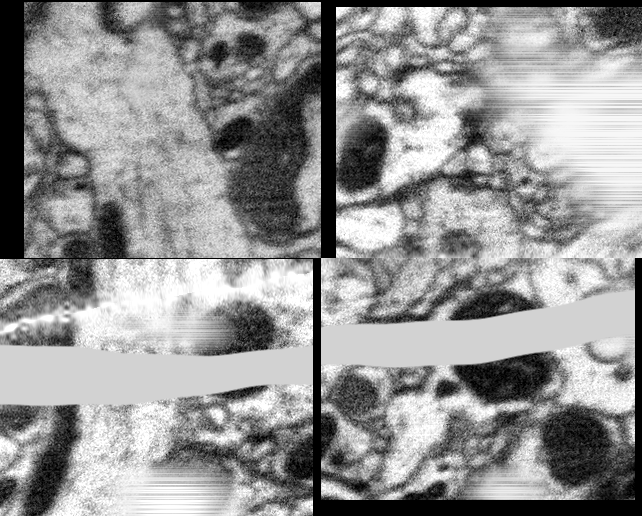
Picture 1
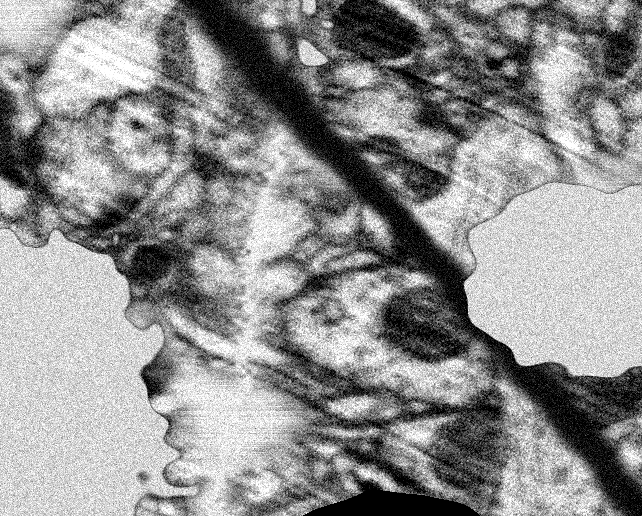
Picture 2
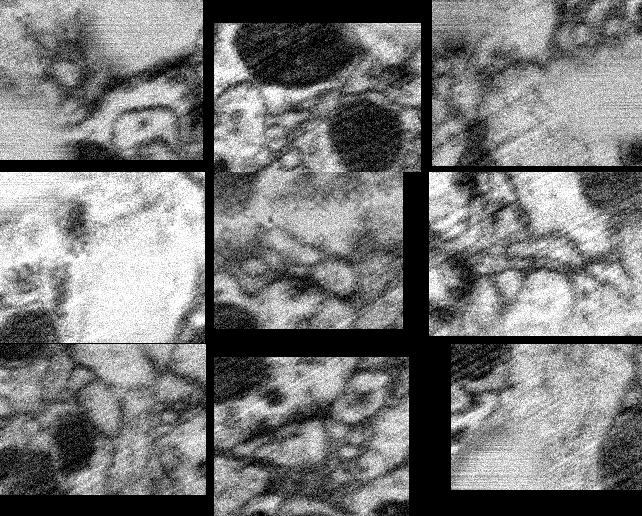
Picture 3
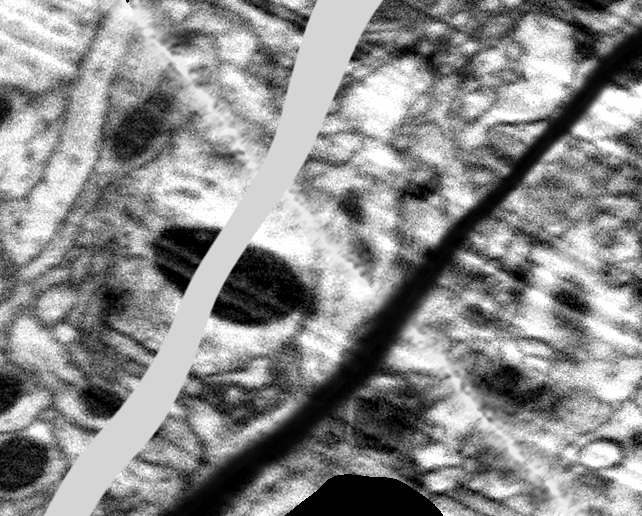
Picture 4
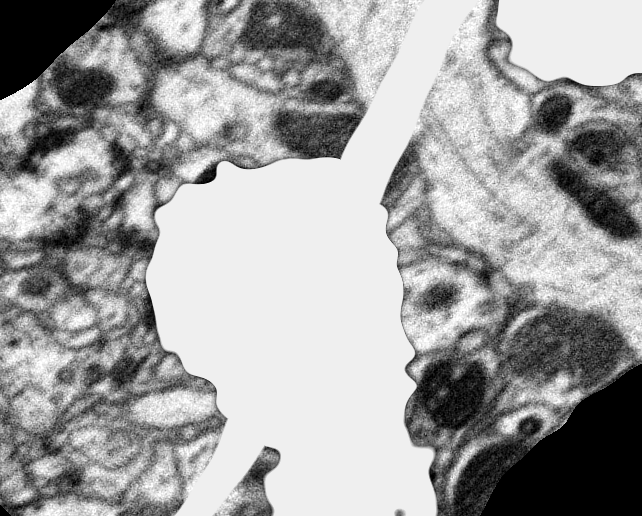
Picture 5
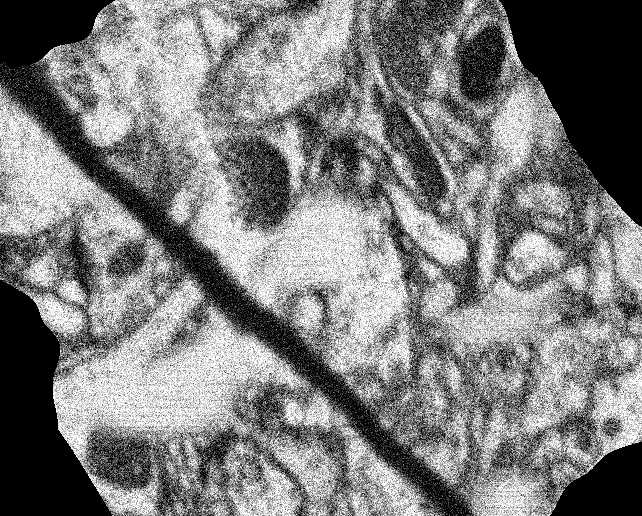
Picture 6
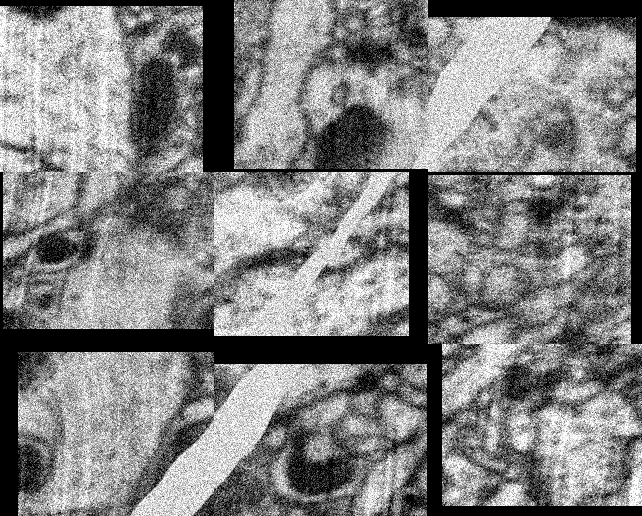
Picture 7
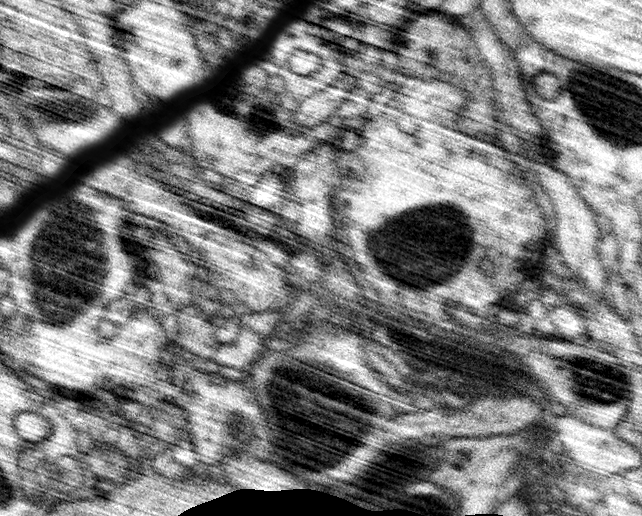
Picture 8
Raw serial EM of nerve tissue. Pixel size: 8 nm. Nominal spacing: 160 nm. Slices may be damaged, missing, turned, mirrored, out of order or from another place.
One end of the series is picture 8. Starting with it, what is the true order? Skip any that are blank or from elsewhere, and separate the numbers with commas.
8, 4, 6, 7, 5, 1, 3, 2

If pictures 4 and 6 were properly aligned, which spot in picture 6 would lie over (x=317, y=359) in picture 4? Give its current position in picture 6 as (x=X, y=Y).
(x=335, y=190)

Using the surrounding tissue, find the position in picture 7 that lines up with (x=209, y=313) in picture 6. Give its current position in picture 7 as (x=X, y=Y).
(x=308, y=72)

